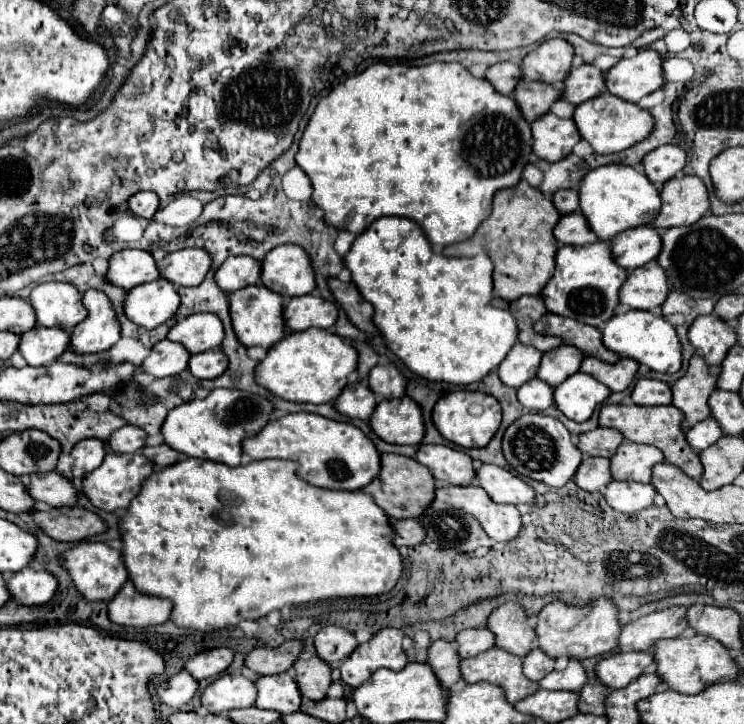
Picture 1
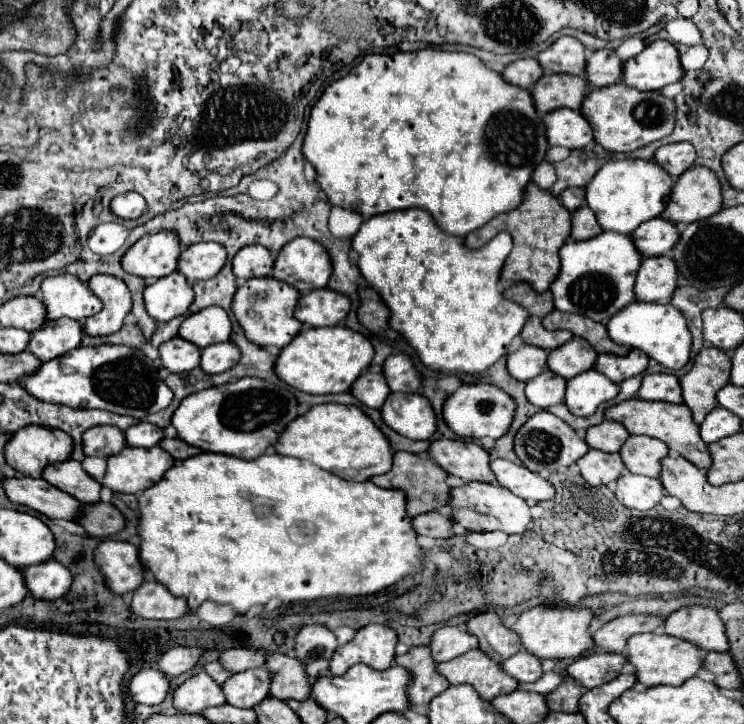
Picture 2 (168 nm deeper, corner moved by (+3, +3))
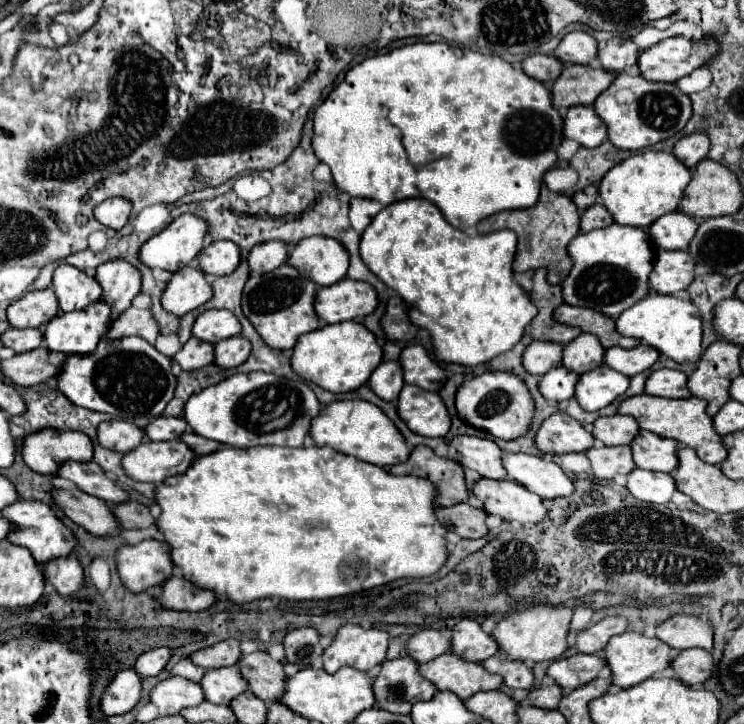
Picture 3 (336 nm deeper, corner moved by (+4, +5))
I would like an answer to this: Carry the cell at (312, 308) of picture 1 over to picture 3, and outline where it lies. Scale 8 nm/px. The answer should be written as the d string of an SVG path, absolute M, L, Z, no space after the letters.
M351 278L321 288L315 298L315 310L327 324L361 320L373 314L377 304L375 288L367 282L353 282Z

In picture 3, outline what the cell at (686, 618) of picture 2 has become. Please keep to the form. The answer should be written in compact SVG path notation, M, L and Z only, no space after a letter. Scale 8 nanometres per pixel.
M675 614L657 626L655 636L675 650L687 650L687 648L711 650L713 626L699 616Z

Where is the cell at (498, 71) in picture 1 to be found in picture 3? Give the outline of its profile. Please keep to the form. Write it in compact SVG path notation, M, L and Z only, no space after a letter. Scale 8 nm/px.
M533 54L533 56L529 56L529 58L523 60L523 70L531 78L541 80L545 84L553 84L555 78L559 78L563 66L565 64L559 62L559 58L547 56L547 54Z

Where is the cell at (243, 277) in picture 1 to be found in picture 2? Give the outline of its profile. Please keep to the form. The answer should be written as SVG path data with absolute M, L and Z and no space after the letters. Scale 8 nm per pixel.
M258 244L246 246L232 258L232 274L240 280L250 280L258 276L268 276L274 266L272 254Z

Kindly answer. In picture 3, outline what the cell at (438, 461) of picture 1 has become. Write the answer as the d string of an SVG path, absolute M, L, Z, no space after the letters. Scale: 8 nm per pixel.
M457 436L449 444L449 458L461 462L465 468L477 470L485 478L507 478L507 470L501 462L503 450L489 438Z

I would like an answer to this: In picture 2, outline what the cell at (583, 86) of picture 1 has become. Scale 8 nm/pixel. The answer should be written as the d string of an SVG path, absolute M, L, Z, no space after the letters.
M596 50L586 60L586 80L592 88L604 88L620 80L622 62L614 50Z

